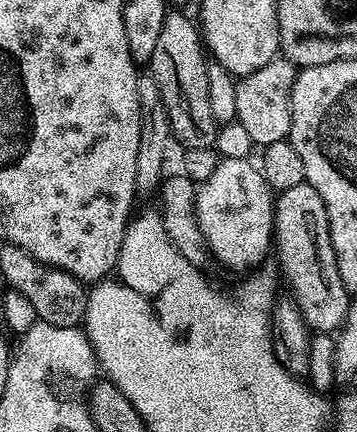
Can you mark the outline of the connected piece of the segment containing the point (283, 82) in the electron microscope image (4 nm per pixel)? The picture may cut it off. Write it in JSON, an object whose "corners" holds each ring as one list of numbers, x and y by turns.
{"corners":[[276,57,268,65,256,69,251,75,243,75,236,83,237,126,246,130,246,135,257,145,275,143,287,138,290,133,290,98,292,85,299,68,289,59]]}

